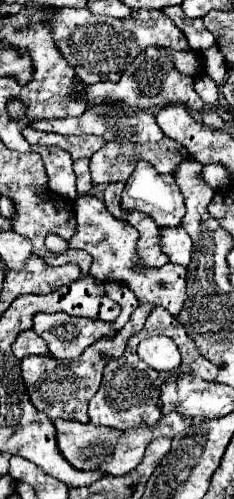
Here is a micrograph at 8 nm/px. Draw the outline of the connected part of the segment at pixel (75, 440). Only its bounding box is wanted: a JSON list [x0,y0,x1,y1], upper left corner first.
[55,413,191,477]

